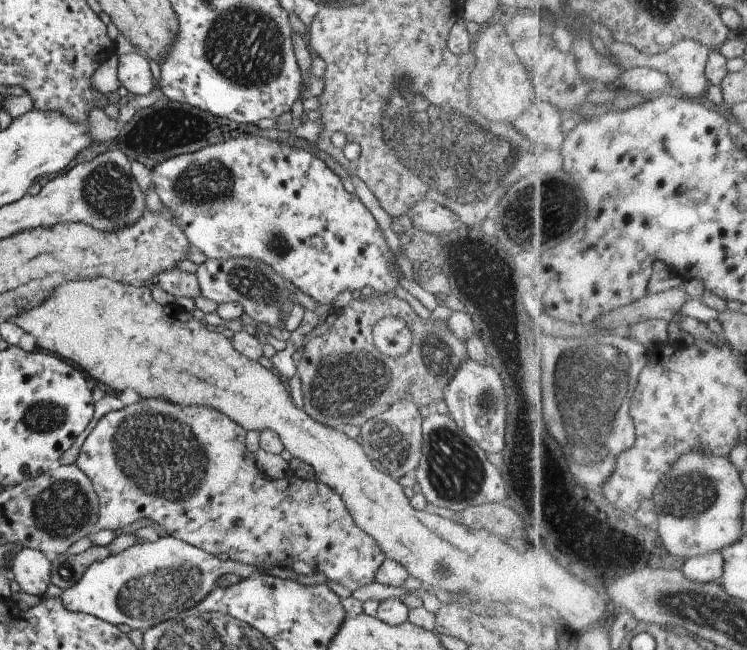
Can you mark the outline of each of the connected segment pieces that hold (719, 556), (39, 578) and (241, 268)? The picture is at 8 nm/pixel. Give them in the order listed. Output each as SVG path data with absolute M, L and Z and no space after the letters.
M722 551L686 559L681 566L685 576L700 583L719 583L722 580L725 556Z
M23 547L10 563L13 580L27 594L43 597L51 576L50 556L39 550Z
M231 258L227 260L206 259L197 266L195 278L198 282L201 297L220 303L238 302L242 306L242 312L251 320L263 322L275 329L280 326L282 329L285 320L288 318L281 307L289 303L291 306L297 304L289 296L297 286L289 283L289 280L281 278L273 268L253 258Z

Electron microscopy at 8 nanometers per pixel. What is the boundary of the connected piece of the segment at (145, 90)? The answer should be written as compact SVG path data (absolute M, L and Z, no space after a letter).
M137 51L119 55L116 70L121 89L132 98L148 94L157 86L145 56Z

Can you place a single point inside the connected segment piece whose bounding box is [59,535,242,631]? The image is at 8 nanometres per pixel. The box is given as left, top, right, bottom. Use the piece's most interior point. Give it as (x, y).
(148, 583)

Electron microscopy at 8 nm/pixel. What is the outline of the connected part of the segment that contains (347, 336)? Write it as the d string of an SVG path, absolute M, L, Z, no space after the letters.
M335 312L335 315L335 322L329 328L329 332L311 338L305 346L302 346L301 358L296 365L303 397L303 412L309 418L333 430L339 430L342 426L360 427L367 422L367 419L385 412L394 402L401 399L409 399L417 407L427 405L433 409L432 404L439 404L437 400L442 399L442 390L460 362L468 358L464 341L457 340L442 321L423 320L416 313L396 314L397 318L405 322L405 326L409 326L413 340L410 351L405 356L391 358L377 352L375 345L371 344L374 321L369 322L369 326L357 326L357 314Z

